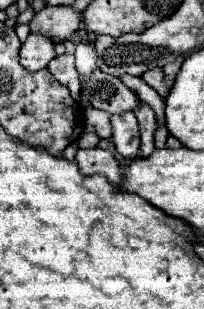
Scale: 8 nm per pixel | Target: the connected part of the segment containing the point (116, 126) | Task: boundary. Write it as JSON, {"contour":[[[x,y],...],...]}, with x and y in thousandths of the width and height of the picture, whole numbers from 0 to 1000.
{"contour":[[[652,362],[564,369],[544,382],[554,401],[554,460],[593,505],[672,511],[681,505],[681,408]]]}

